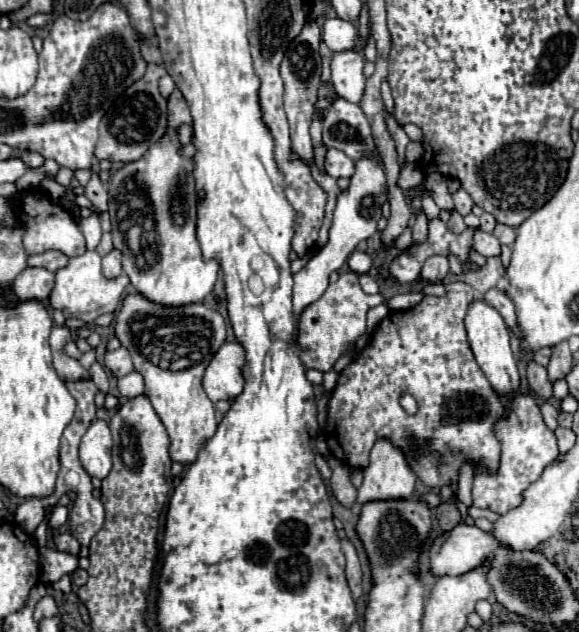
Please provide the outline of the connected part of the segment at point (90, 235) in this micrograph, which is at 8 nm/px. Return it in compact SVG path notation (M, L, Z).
M93 214L91 218L83 220L81 222L81 232L83 232L85 240L87 240L87 250L95 250L95 246L101 240L101 224L99 224L99 218Z

